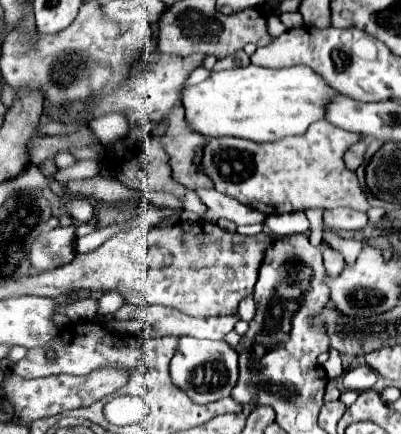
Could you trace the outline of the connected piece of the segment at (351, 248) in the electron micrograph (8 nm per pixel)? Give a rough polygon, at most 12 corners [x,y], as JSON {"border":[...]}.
{"border":[[323,230],[324,240],[352,264],[361,252],[362,243],[341,239],[332,230]]}

